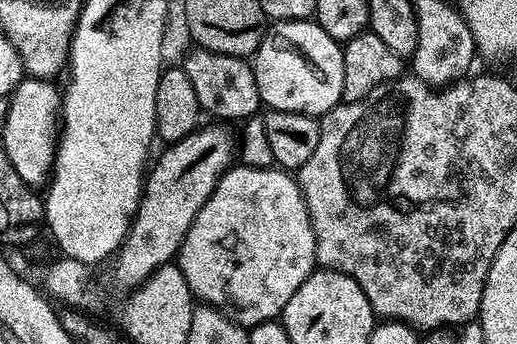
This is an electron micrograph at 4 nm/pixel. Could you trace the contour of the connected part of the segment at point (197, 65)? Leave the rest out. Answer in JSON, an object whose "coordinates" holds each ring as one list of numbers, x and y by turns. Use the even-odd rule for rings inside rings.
{"coordinates":[[191,49,187,60,182,60,181,66,185,69,185,73,189,73,189,81,193,81,197,101,206,114,208,111,219,119,246,121,260,110,261,100,255,80,255,68,246,58]]}

